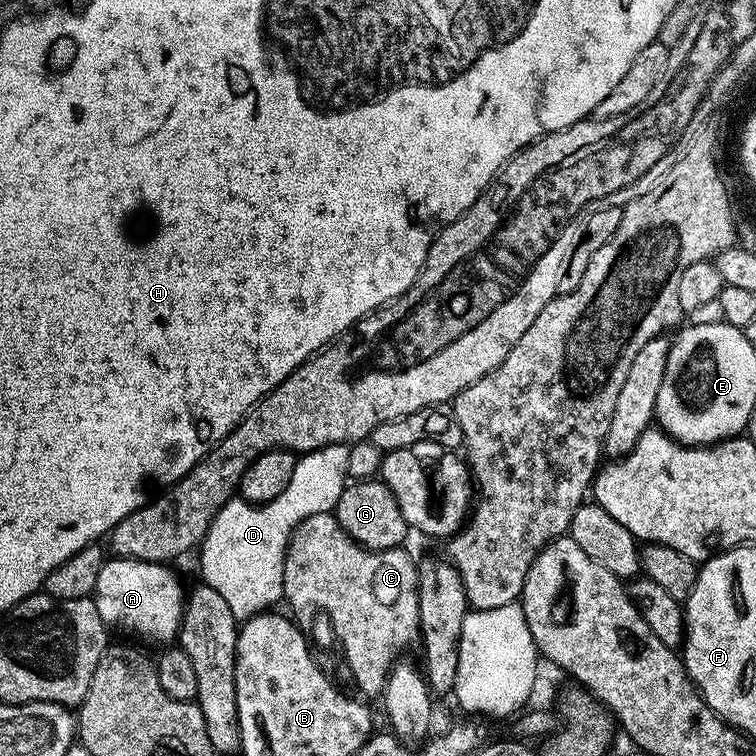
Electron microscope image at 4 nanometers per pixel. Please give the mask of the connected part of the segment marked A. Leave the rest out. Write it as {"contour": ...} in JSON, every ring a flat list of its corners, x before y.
{"contour":[[105,559,102,570,98,570,94,593,96,609,104,625,144,640,175,641,184,613,186,588,168,568,171,567,167,563,151,564,148,560]]}

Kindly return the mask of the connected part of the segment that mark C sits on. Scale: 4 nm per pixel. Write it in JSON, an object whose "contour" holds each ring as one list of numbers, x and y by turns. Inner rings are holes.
{"contour":[[323,512,322,514,310,514,310,518,306,518,292,531,292,537,288,543,286,550,286,558,284,559,284,569,282,570,282,586,284,587,284,600,286,604,292,607,291,615,297,621,305,622,311,616,316,616,320,611,328,612,328,620,333,624,332,632,340,639,340,648,344,651,344,660,348,663,348,668,352,671,352,680,365,692,363,695,379,697,384,691,384,681,387,680,392,665,401,659,400,652,404,652,413,643,414,645,420,639,420,619,418,618,418,564,408,552,404,552,403,547,391,548,390,550,370,550,363,548,361,544,357,544,354,538,350,538,342,530,340,523,336,521,332,512]]}

